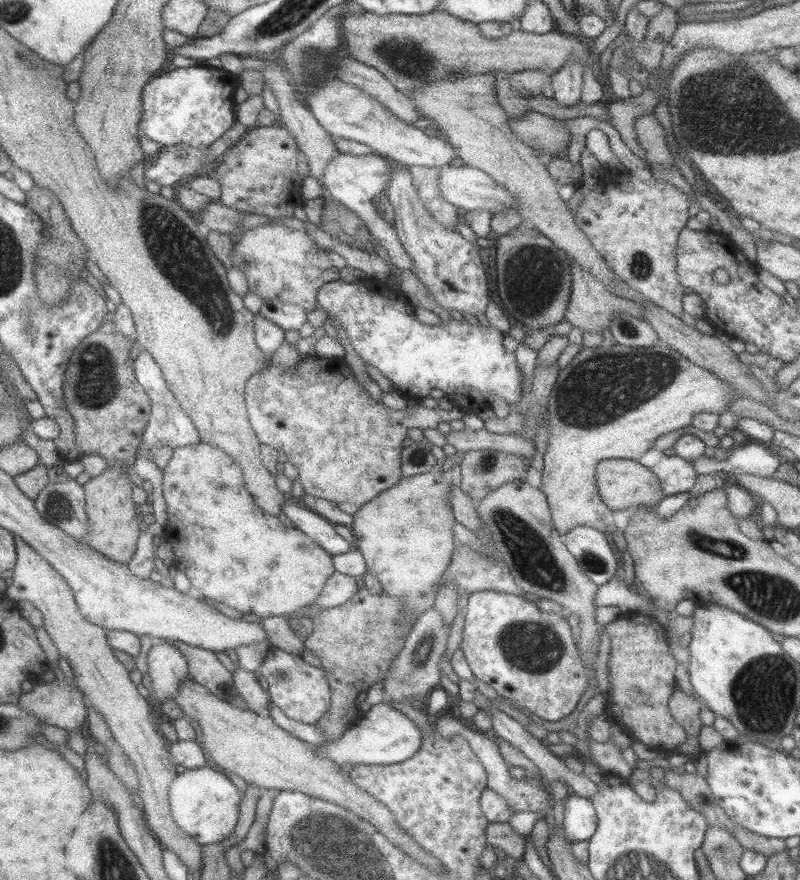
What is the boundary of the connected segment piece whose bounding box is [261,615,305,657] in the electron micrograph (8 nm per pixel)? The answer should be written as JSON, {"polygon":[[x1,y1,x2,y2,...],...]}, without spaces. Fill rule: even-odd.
{"polygon":[[284,615,268,616,261,622,266,637,268,637,268,644,271,648,278,648,288,652,289,654,296,654,301,656,305,649,305,644,294,634,294,630,290,628,290,622]]}

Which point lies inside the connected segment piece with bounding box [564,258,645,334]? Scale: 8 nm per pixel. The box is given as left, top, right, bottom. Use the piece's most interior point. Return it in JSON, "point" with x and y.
{"point":[591,307]}

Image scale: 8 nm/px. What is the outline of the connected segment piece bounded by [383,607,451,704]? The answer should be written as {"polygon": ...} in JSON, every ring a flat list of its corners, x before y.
{"polygon":[[431,607,424,611,418,622,412,626,410,634,406,637,405,646,392,661,392,667,384,678,384,701,390,699,409,704,409,699,423,699,428,692,433,692,432,687,440,685,440,661,442,654,447,650,450,629,444,624,438,610]]}

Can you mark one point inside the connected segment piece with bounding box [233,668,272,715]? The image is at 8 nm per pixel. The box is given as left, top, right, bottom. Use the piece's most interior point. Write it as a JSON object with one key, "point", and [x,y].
{"point":[246,683]}

